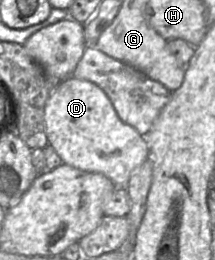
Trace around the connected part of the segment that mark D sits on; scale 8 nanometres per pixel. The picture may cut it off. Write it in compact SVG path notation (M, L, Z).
M70 76L60 82L45 103L44 125L48 144L63 163L101 173L116 187L125 187L131 173L149 158L147 139L124 123L106 93L87 80Z

